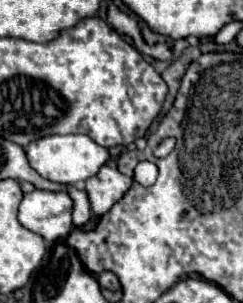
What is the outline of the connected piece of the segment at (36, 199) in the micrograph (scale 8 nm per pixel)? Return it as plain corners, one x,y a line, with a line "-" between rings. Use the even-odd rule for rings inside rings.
32,191
26,193
18,207
22,227
38,233
46,241
58,241
72,231
72,199
68,193

